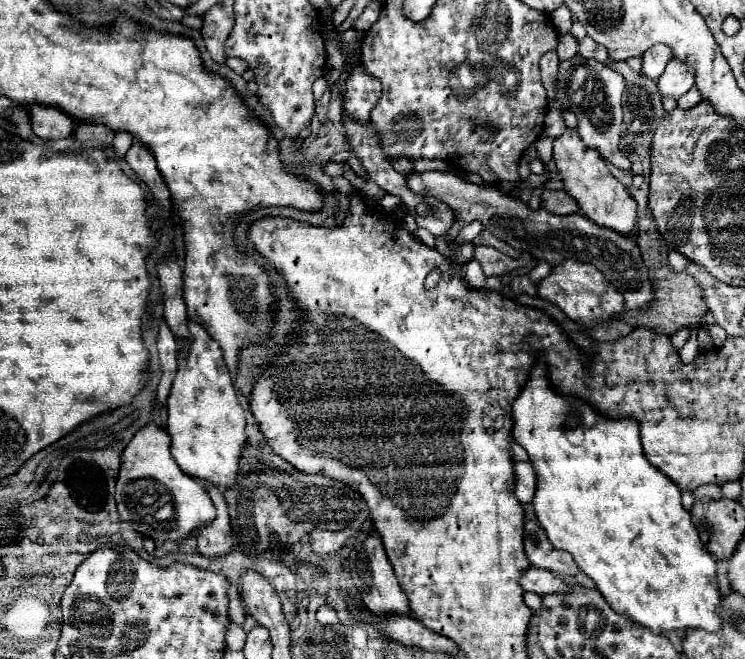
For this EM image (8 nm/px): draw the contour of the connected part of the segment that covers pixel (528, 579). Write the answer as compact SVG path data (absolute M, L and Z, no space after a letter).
M529 568L527 574L523 574L521 578L521 586L527 592L545 596L545 594L569 594L571 588L555 574L551 574L549 570L539 570L539 568Z

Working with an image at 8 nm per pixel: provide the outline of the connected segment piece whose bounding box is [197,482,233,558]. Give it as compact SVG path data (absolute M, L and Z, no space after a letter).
M205 482L205 486L207 486L209 496L217 508L217 518L215 518L215 522L209 522L207 526L203 526L203 530L199 530L197 544L199 544L199 552L203 556L219 558L233 550L229 512L227 512L227 502L223 498L223 492L215 486L209 486L209 482Z

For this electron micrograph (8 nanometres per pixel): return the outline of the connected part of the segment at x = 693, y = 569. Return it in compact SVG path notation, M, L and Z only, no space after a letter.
M543 352L537 354L529 376L511 406L513 440L527 450L533 464L537 478L533 510L549 542L575 558L613 610L635 624L647 626L653 634L695 628L719 630L721 618L715 610L719 608L721 592L715 578L715 560L703 550L691 514L681 506L681 492L675 482L645 458L637 420L607 418L597 414L583 398L557 394L549 382Z

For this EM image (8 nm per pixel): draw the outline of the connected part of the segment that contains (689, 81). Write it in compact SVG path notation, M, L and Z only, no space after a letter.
M671 58L665 72L661 74L657 86L659 86L661 96L679 98L679 96L683 96L685 92L689 92L695 86L695 70L689 68L679 58Z

